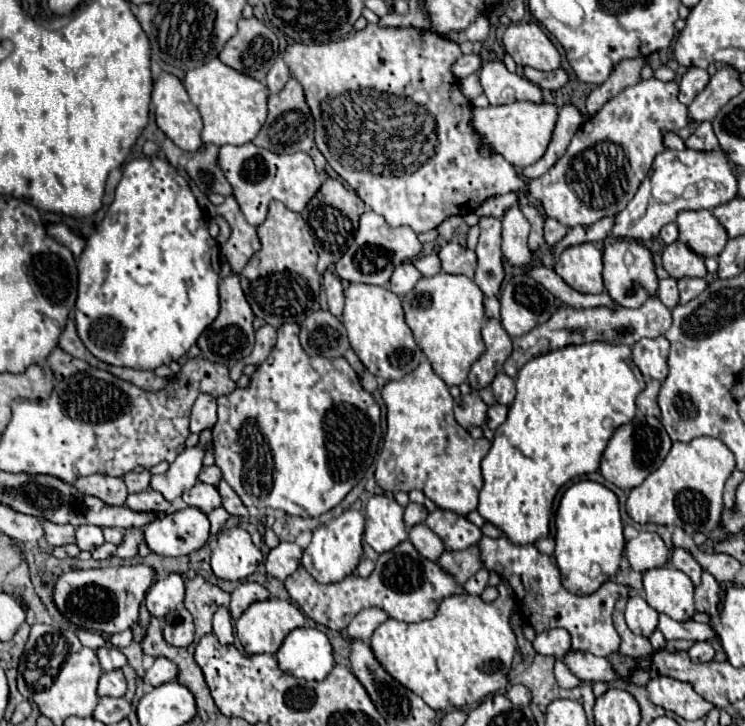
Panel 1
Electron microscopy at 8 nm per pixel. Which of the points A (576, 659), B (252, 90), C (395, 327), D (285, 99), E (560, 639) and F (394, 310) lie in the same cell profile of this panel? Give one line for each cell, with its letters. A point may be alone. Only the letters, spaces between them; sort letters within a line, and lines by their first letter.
A
B
C F
D
E

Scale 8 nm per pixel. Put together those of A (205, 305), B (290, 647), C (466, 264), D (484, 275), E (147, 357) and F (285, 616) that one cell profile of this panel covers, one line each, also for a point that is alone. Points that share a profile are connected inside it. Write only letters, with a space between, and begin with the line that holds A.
A E
B
C
D
F

